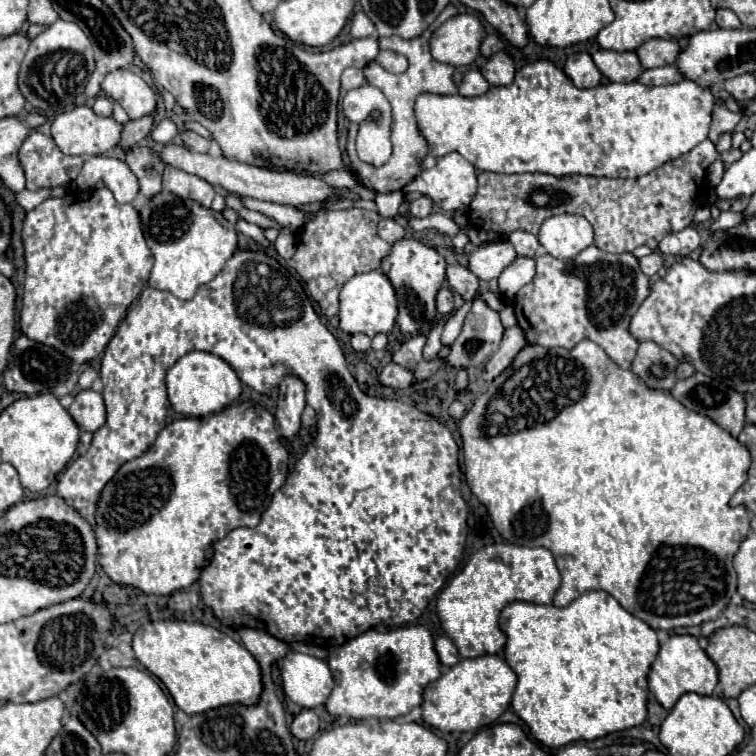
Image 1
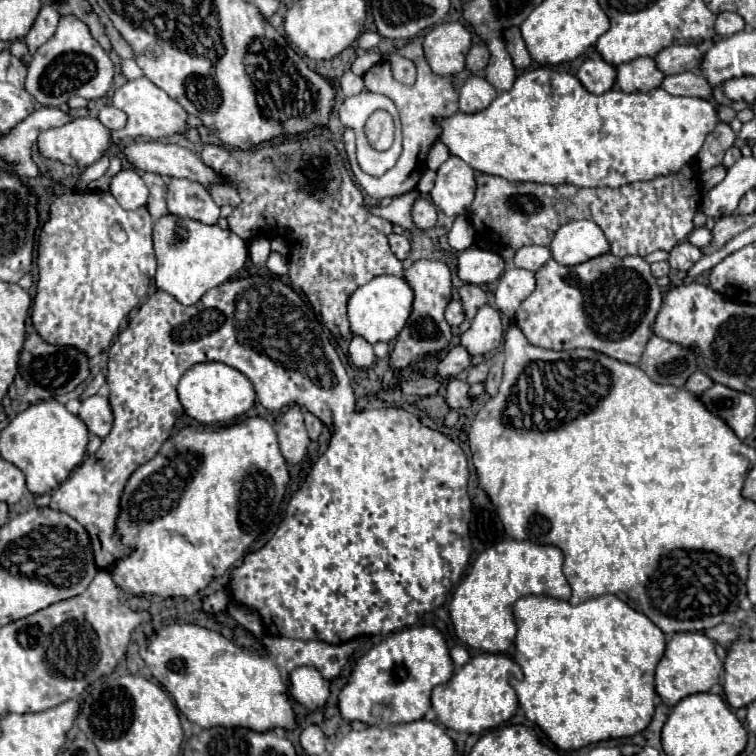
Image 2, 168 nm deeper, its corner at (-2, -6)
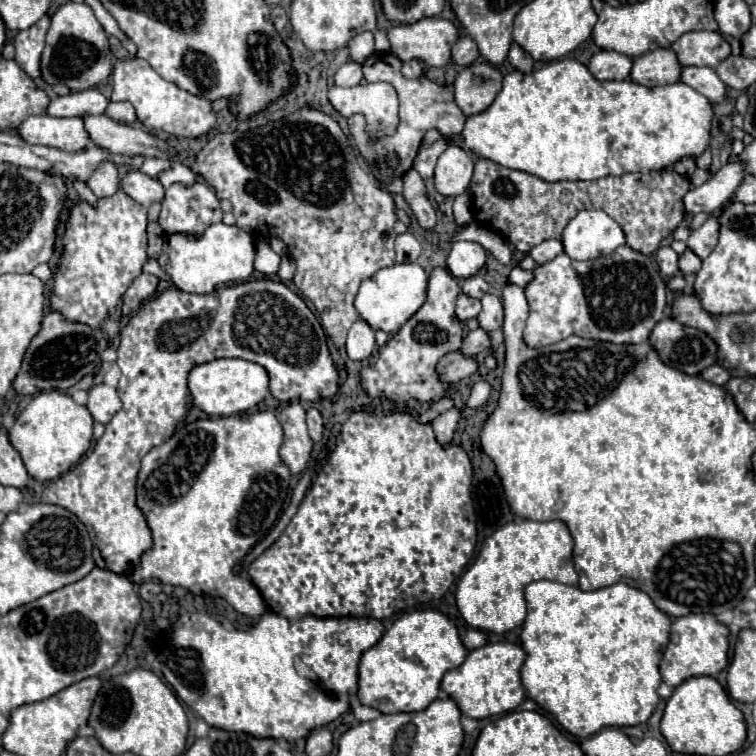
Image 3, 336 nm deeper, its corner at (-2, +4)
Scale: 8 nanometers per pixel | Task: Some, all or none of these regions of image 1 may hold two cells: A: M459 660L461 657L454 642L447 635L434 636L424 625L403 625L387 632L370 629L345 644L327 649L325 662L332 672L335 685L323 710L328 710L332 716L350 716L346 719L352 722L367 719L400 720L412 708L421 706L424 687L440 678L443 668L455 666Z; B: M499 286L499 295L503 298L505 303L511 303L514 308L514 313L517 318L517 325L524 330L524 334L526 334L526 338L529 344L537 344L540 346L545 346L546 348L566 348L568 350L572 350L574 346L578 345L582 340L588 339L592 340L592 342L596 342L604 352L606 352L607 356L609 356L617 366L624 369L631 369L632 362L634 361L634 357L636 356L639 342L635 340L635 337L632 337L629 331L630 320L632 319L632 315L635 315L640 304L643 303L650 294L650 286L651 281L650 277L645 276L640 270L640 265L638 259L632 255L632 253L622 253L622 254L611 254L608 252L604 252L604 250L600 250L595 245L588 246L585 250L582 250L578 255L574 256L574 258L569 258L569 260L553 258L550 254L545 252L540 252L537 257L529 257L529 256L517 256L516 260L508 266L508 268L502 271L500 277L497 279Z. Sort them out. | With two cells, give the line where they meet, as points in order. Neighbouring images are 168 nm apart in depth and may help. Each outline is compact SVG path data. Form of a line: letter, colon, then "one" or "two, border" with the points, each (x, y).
A: two, border (434, 636), (433, 646), (442, 668)
B: two, border (535, 257), (534, 275), (515, 294), (512, 303)

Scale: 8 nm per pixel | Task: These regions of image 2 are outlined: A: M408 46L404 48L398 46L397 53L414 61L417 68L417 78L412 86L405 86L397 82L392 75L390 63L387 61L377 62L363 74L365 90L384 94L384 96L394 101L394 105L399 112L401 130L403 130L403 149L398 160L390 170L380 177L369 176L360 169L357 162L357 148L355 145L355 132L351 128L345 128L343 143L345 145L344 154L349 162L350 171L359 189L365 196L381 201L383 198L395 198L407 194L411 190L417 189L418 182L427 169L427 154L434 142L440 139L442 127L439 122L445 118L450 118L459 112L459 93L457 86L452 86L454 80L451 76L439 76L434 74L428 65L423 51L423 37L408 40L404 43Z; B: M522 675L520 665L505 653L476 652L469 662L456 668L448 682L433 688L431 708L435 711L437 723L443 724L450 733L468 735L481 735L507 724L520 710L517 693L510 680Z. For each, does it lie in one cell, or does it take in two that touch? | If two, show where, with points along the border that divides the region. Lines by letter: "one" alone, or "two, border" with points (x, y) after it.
A: one
B: one

